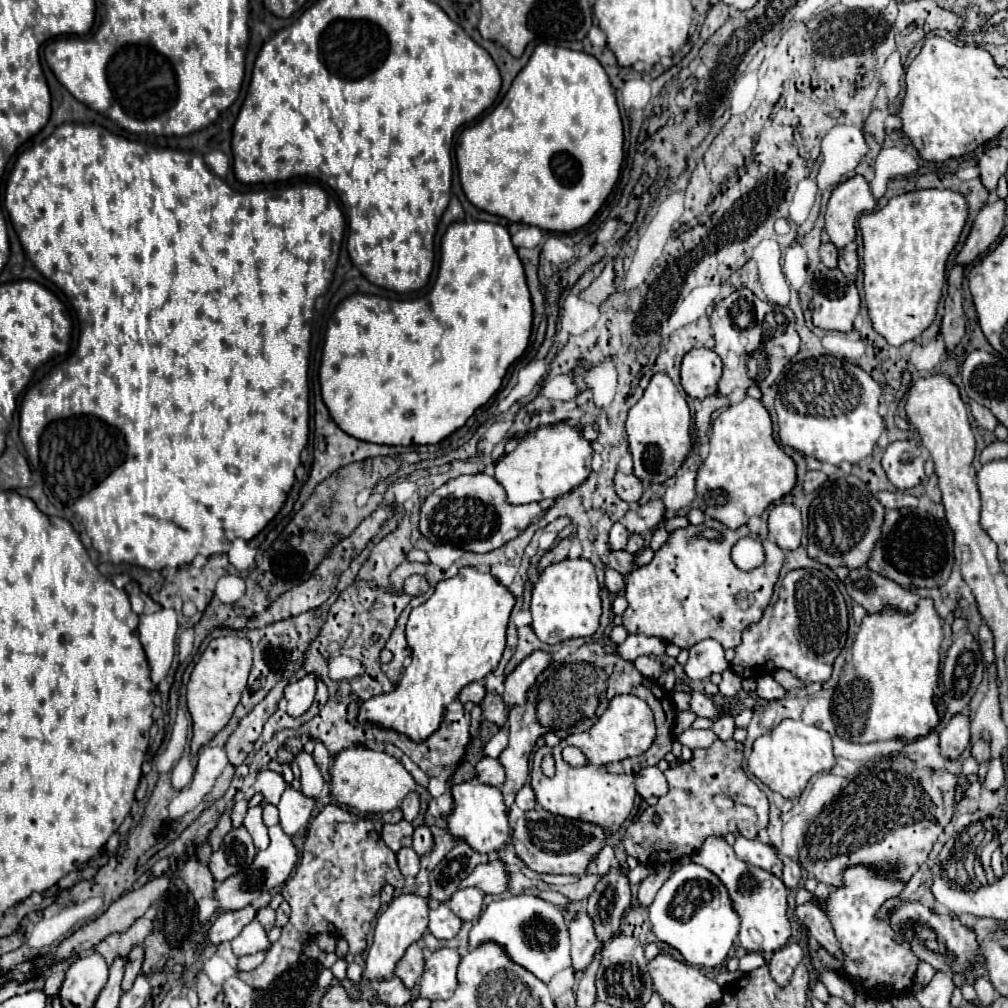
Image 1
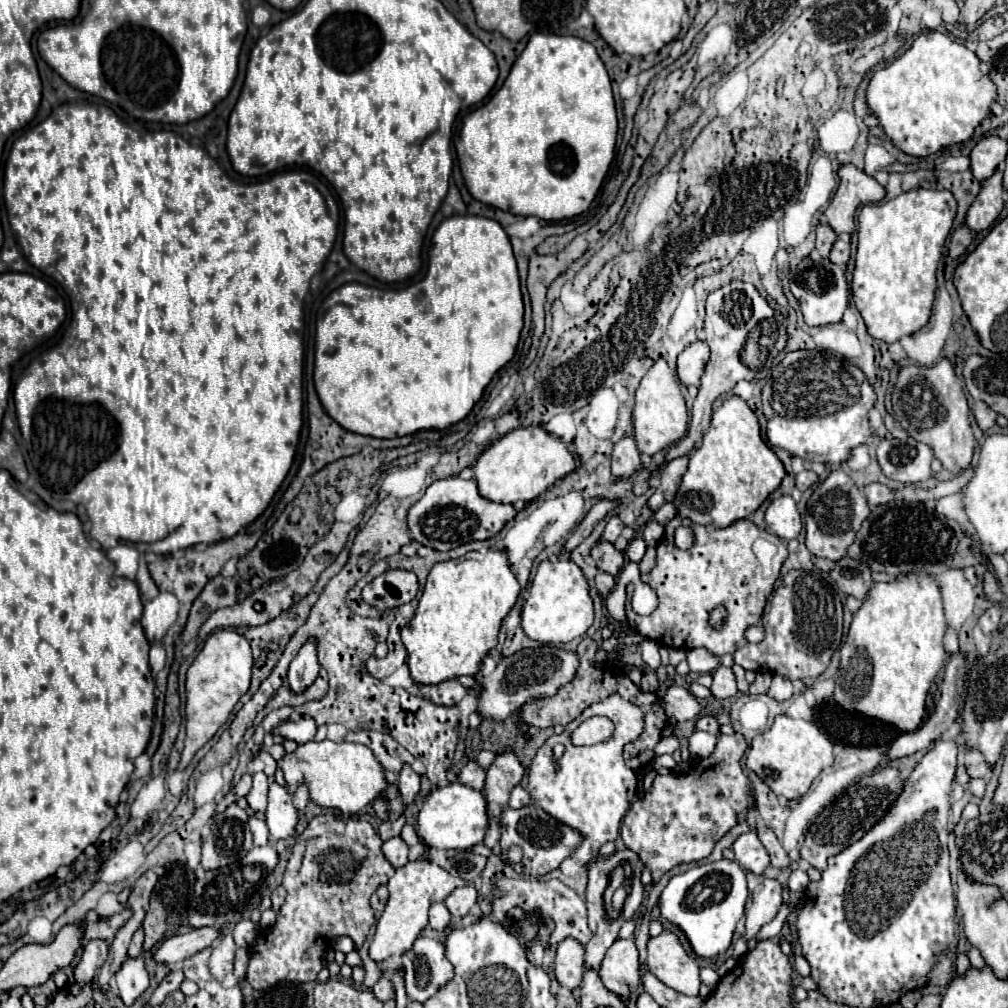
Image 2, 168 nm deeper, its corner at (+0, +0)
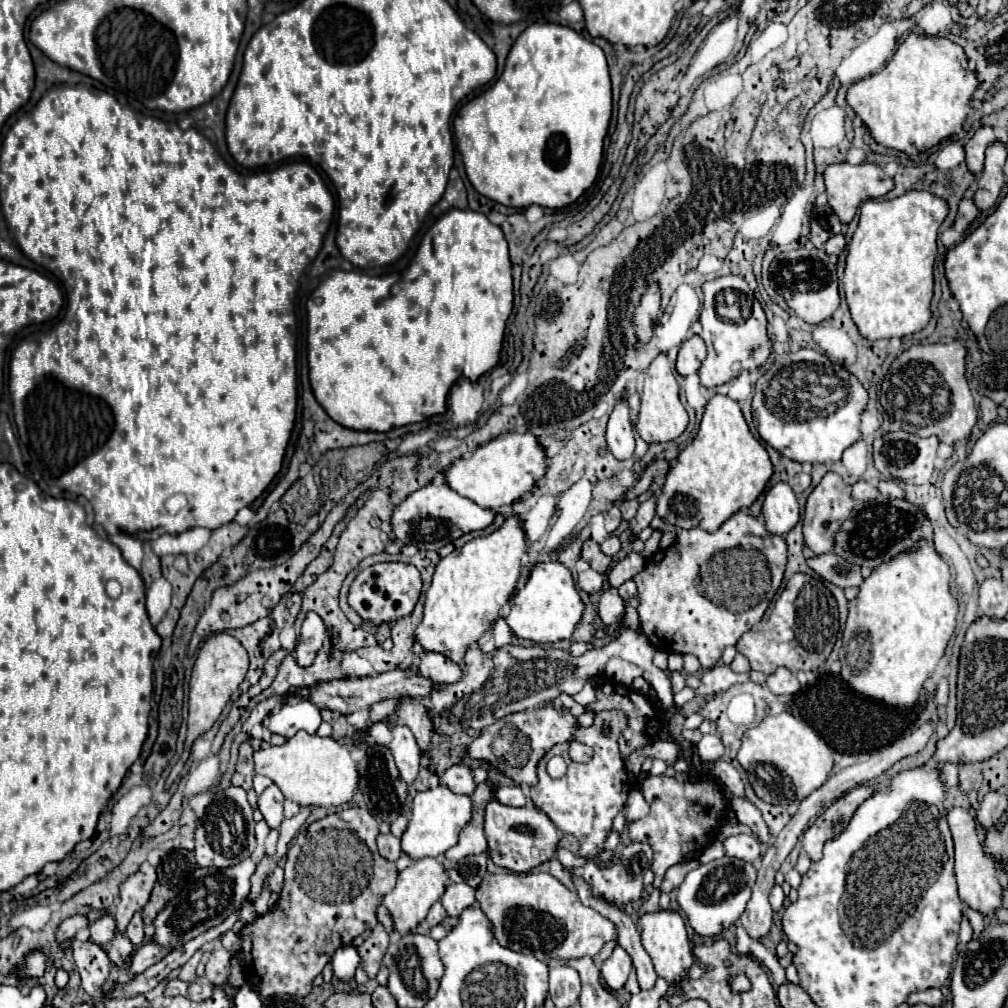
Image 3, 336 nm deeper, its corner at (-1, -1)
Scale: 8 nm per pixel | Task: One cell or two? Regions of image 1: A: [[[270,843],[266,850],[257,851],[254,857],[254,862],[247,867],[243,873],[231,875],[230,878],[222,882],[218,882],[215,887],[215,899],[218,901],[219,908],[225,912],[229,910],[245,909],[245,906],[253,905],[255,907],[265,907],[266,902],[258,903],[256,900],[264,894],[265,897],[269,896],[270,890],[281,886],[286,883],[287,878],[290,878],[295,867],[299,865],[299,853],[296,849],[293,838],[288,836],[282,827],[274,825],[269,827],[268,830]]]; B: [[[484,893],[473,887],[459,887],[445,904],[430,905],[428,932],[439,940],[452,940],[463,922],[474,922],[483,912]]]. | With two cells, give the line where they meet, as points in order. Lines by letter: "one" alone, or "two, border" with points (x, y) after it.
A: one
B: two, border (445, 902), (454, 912), (463, 921)

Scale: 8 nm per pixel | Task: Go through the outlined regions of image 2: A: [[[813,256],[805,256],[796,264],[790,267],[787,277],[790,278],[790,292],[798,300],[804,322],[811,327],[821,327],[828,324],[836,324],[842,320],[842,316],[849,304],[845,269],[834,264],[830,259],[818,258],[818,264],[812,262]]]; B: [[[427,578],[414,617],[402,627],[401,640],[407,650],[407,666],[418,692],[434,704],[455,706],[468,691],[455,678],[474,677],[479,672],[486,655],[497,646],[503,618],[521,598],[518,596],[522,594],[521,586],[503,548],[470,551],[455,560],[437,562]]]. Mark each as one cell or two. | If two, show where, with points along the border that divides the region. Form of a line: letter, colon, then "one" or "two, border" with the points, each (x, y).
A: one
B: two, border (454, 679), (439, 681), (436, 684), (415, 683)

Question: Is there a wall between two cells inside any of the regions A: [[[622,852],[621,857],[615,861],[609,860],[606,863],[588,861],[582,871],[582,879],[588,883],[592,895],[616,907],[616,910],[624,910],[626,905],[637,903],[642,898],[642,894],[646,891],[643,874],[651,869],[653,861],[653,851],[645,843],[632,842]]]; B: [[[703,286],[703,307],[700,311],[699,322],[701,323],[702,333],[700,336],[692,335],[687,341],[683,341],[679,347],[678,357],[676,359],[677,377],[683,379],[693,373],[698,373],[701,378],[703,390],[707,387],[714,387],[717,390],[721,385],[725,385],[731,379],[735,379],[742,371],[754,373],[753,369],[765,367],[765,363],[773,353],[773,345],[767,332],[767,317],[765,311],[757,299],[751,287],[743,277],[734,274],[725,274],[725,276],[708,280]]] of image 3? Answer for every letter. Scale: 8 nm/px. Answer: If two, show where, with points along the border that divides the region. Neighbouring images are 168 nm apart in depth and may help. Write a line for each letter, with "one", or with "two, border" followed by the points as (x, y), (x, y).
A: one
B: two, border (700, 335), (705, 344), (706, 355), (700, 363), (698, 372)

